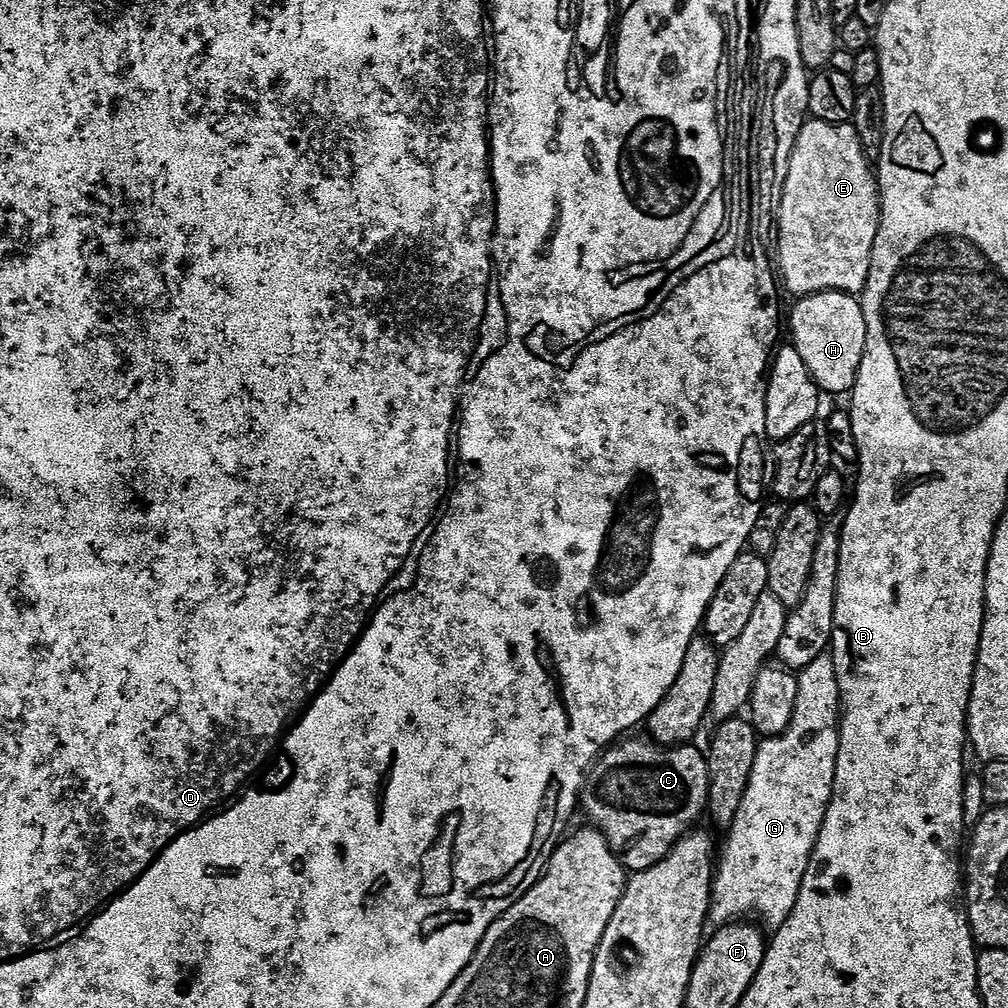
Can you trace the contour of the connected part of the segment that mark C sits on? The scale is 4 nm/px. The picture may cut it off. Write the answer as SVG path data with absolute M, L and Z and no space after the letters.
M624 738L612 745L588 770L584 787L580 790L579 807L588 811L593 825L608 839L614 855L620 858L629 873L641 872L666 858L683 836L697 827L696 819L705 815L708 807L708 758L696 746L657 744L651 739Z

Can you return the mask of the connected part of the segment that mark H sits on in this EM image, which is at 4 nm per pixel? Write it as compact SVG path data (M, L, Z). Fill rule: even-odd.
M826 291L801 297L790 314L790 332L792 346L798 350L802 360L810 370L812 380L823 393L851 393L856 384L856 376L860 372L861 360L866 346L866 318L863 303L851 293Z

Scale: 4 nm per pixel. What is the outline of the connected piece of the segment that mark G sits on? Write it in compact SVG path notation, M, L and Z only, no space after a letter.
M828 654L814 658L814 662L810 662L810 666L803 668L798 675L798 706L794 706L794 718L780 736L769 736L759 741L746 794L742 794L738 814L732 827L727 829L728 845L721 856L719 853L712 881L710 920L713 925L730 924L737 918L755 918L765 929L781 928L794 910L808 860L818 842L836 781L842 715L840 687L836 667Z

